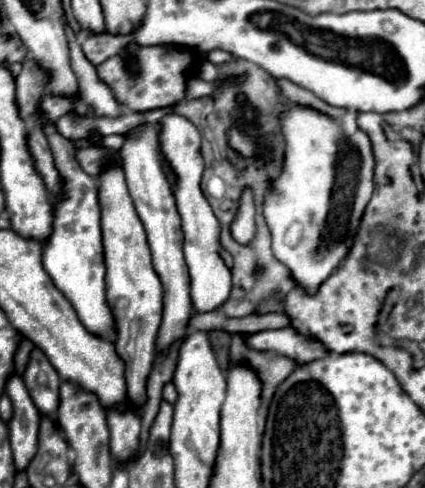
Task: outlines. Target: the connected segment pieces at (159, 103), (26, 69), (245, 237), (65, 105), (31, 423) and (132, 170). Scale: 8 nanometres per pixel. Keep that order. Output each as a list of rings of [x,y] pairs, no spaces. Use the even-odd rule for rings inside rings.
[[[173,45],[137,47],[135,57],[137,57],[137,63],[141,69],[139,75],[131,75],[127,71],[125,59],[129,59],[129,57],[123,53],[97,65],[99,79],[103,79],[103,83],[107,83],[111,87],[111,91],[115,91],[115,99],[119,99],[119,103],[123,103],[131,111],[145,113],[151,109],[173,107],[177,101],[181,101],[185,97],[185,79],[197,61],[197,53],[193,49],[187,49],[187,47],[177,49]]]
[[[27,59],[15,81],[15,99],[19,99],[19,115],[23,115],[23,119],[29,119],[35,113],[39,99],[45,93],[45,81],[45,73],[35,65],[35,61]]]
[[[249,187],[243,189],[241,199],[239,199],[239,209],[235,213],[235,219],[229,227],[231,237],[239,243],[239,245],[247,245],[251,243],[251,239],[255,237],[257,225],[255,225],[255,203],[253,203],[253,191]]]
[[[45,95],[41,109],[45,113],[45,121],[47,123],[55,123],[59,117],[63,117],[67,111],[71,111],[77,103],[73,103],[71,99],[63,99],[63,97],[53,97],[53,95]]]
[[[11,375],[7,379],[5,393],[9,395],[13,403],[13,417],[7,423],[13,459],[15,459],[17,469],[25,469],[37,451],[37,431],[39,431],[41,413],[33,405],[23,385],[23,379],[19,375]]]
[[[141,123],[139,127],[127,131],[125,143],[119,149],[119,157],[123,159],[123,171],[127,179],[127,187],[137,209],[139,219],[147,231],[147,241],[151,247],[153,267],[163,283],[163,321],[159,327],[157,349],[165,351],[173,341],[185,335],[185,325],[191,315],[191,297],[189,297],[189,273],[183,259],[183,233],[181,233],[181,219],[175,207],[175,199],[171,193],[171,183],[161,165],[161,149],[157,139],[157,129],[153,123]]]

